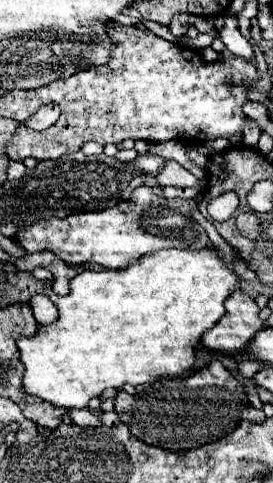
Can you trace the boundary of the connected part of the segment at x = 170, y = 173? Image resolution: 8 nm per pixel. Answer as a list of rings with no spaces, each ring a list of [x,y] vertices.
[[[167,161],[163,171],[157,175],[157,183],[159,185],[173,185],[173,187],[197,187],[203,185],[199,193],[205,193],[205,181],[197,179],[191,171],[187,171],[185,167],[181,167],[177,161]]]

